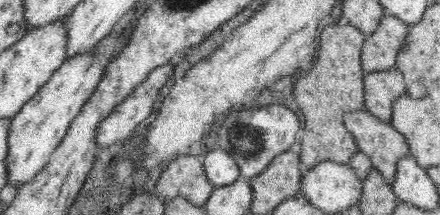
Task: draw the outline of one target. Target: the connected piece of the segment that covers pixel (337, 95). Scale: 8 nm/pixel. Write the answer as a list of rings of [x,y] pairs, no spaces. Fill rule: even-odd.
[[[328,25],[323,29],[321,36],[321,50],[319,58],[313,64],[313,70],[309,72],[309,78],[305,84],[299,82],[299,90],[293,94],[299,108],[305,116],[305,127],[299,133],[301,143],[300,164],[303,168],[313,168],[321,161],[331,160],[339,164],[349,165],[349,160],[358,151],[353,134],[346,129],[342,116],[345,112],[364,110],[363,102],[363,76],[361,68],[361,48],[365,42],[364,35],[357,27]]]

